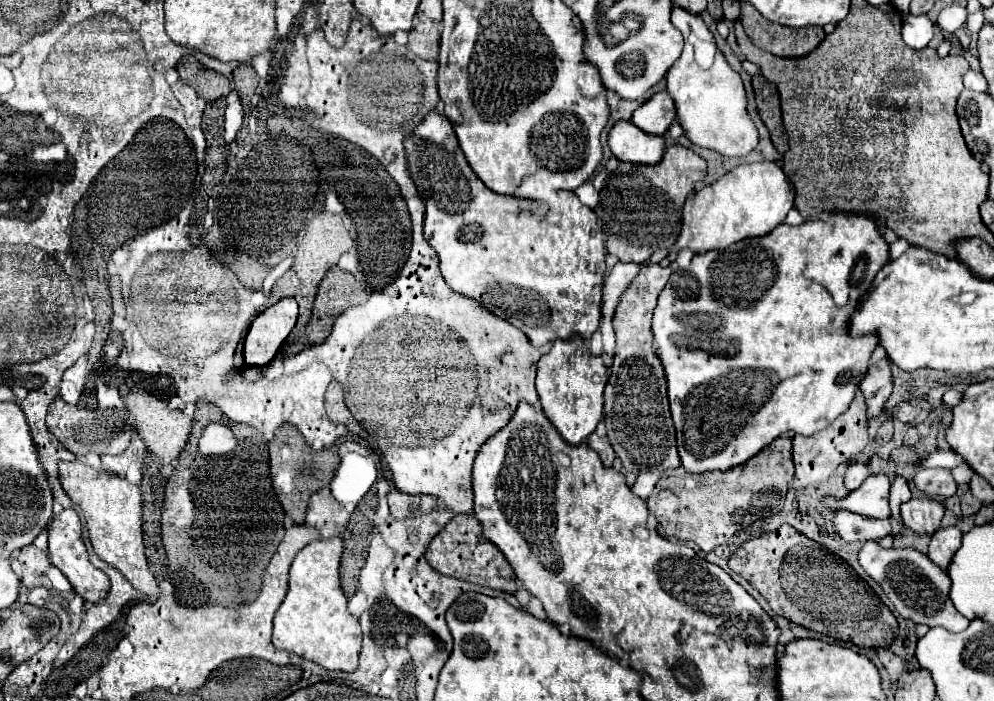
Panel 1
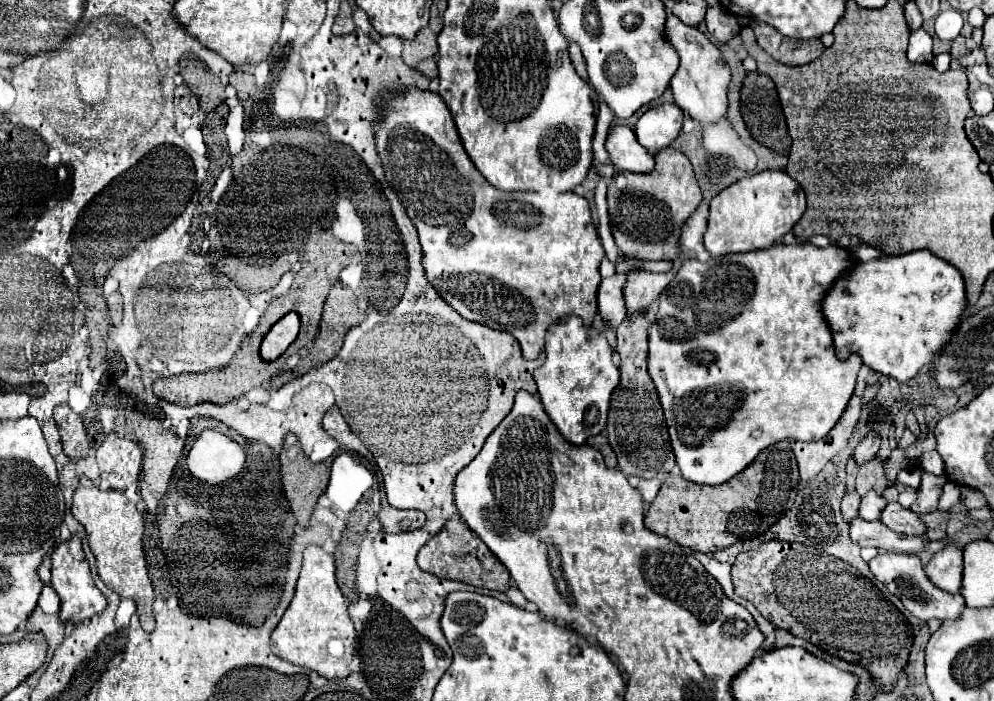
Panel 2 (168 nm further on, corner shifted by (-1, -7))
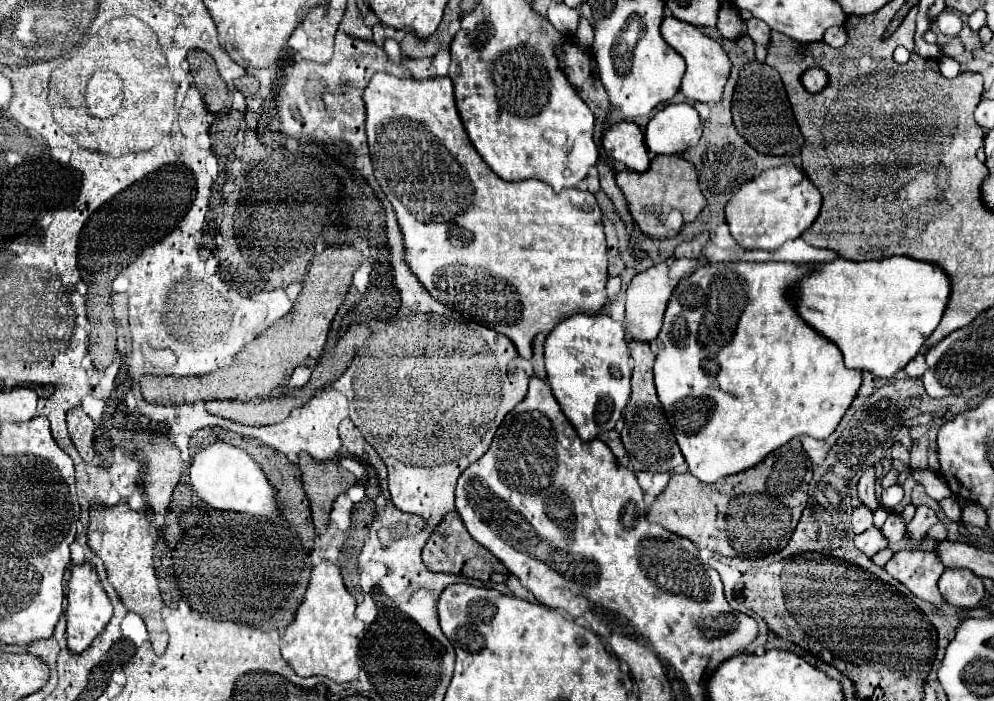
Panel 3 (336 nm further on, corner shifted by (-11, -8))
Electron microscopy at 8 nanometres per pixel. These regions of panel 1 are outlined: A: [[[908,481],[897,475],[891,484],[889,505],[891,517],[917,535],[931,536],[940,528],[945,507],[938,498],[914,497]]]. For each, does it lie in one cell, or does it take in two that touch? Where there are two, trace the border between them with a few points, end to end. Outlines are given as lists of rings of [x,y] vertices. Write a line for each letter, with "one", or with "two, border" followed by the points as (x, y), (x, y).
A: two, border (911, 498), (898, 507), (900, 522)

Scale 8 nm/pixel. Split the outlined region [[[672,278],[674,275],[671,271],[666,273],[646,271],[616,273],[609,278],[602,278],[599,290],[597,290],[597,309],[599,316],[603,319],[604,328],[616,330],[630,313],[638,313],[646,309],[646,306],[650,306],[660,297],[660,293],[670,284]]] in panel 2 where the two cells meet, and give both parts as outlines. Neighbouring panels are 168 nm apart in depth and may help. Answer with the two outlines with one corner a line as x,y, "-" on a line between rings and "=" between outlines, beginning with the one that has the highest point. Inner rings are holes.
630,272
624,281
624,301
627,312
638,313
660,297
663,289
670,284
674,275
666,273
=
616,273
602,278
597,290
597,309
603,319
605,329
616,330
629,316
624,301
624,281
626,274

